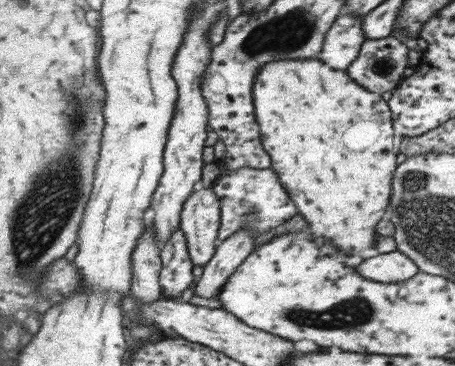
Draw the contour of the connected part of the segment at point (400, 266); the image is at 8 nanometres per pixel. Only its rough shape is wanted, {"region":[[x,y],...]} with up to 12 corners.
{"region":[[398,250],[371,254],[358,273],[380,283],[405,282],[419,269]]}

